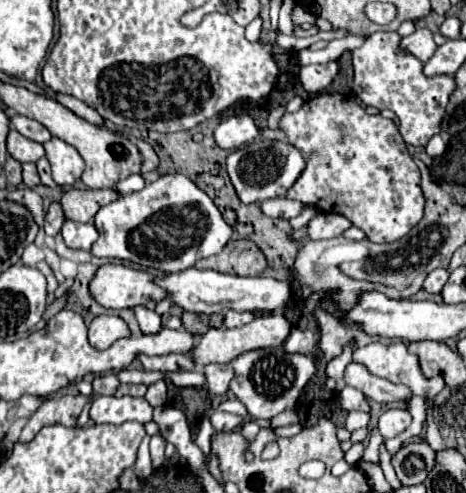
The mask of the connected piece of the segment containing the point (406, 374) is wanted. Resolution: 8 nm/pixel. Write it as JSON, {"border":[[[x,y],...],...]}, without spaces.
{"border":[[[373,342],[373,344],[367,344],[363,348],[357,348],[353,352],[353,360],[355,362],[361,362],[367,366],[367,370],[379,378],[385,378],[389,382],[395,382],[395,384],[403,384],[407,386],[415,396],[423,396],[427,402],[427,434],[425,434],[425,440],[427,444],[433,448],[433,450],[441,450],[445,444],[443,444],[443,438],[435,426],[435,422],[431,422],[431,406],[435,406],[435,396],[445,388],[445,382],[443,382],[443,376],[435,376],[435,378],[425,378],[423,372],[419,370],[419,360],[415,358],[415,354],[411,354],[407,350],[407,344],[403,342],[395,342],[395,344],[379,344],[379,342]]]}

